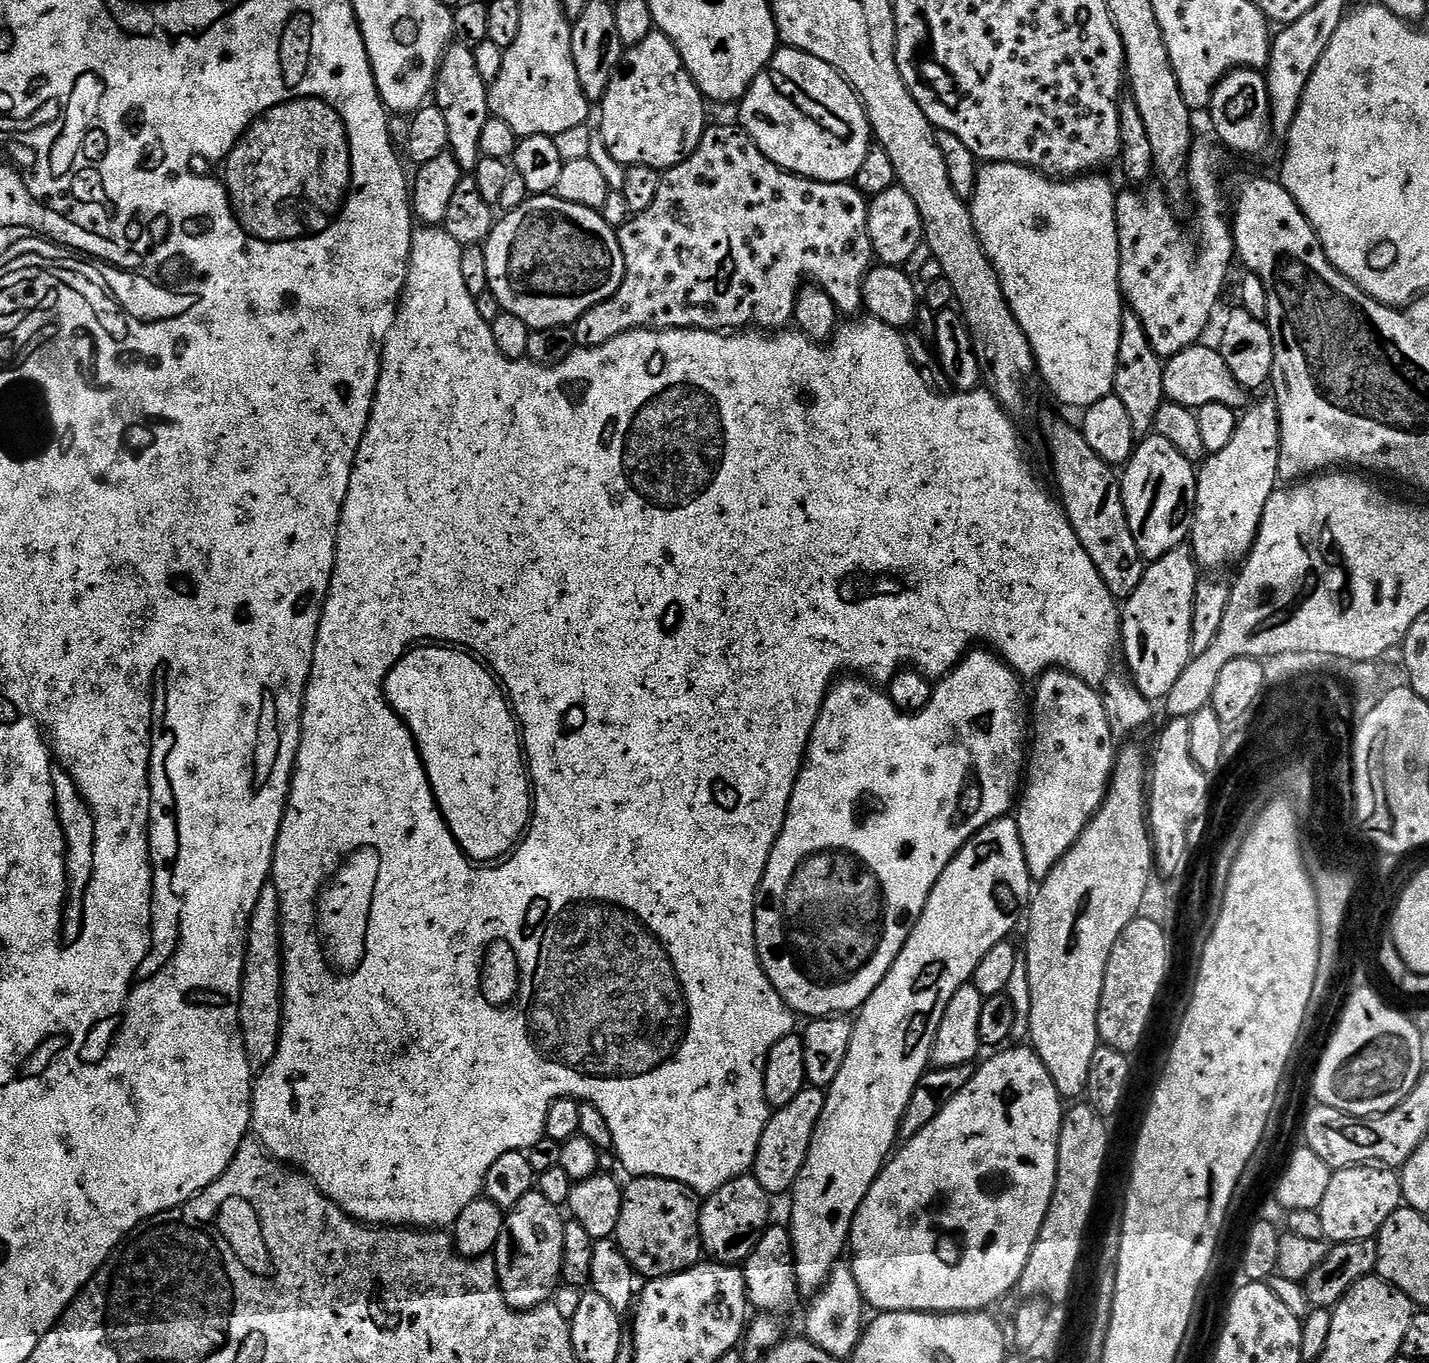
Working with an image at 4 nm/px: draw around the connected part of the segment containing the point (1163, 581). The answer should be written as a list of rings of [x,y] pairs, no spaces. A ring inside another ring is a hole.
[[[1191,547],[1172,548],[1165,556],[1151,561],[1145,567],[1142,582],[1123,601],[1122,615],[1118,620],[1118,636],[1122,641],[1122,648],[1124,644],[1124,660],[1132,671],[1131,683],[1147,700],[1159,702],[1167,698],[1170,690],[1174,690],[1174,682],[1178,682],[1182,670],[1186,670],[1188,661],[1193,657],[1190,646],[1190,618],[1197,579],[1198,565]]]

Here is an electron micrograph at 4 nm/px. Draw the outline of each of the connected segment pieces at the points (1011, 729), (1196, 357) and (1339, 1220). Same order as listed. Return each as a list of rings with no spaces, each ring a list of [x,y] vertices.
[[[972,651],[933,687],[931,698],[917,712],[902,712],[895,708],[887,694],[881,689],[879,692],[875,683],[864,678],[837,679],[824,697],[812,733],[808,735],[808,747],[796,773],[796,785],[792,787],[780,833],[764,863],[764,877],[760,880],[752,913],[756,956],[760,959],[760,966],[784,1005],[797,1017],[819,1018],[852,1014],[859,1010],[880,985],[882,978],[886,978],[890,966],[896,961],[896,955],[908,940],[910,921],[920,915],[936,879],[954,859],[956,851],[981,828],[1013,811],[1018,796],[1018,777],[1026,764],[1026,700],[1020,697],[1022,680],[995,652]]]
[[[1204,342],[1191,344],[1165,361],[1163,392],[1169,403],[1181,404],[1193,410],[1207,404],[1221,404],[1233,410],[1245,407],[1246,389],[1237,382],[1234,374],[1230,374],[1230,366],[1226,366],[1220,351],[1215,347],[1207,348]]]
[[[1357,1166],[1333,1171],[1330,1186],[1326,1186],[1326,1198],[1322,1198],[1318,1211],[1325,1237],[1337,1244],[1345,1244],[1355,1240],[1373,1239],[1386,1222],[1386,1218],[1390,1218],[1390,1214],[1394,1214],[1394,1210],[1401,1207],[1401,1204],[1400,1177],[1395,1171],[1384,1166]]]

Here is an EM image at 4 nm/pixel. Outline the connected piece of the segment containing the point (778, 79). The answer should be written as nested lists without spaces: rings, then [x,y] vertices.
[[[777,47],[776,53],[768,61],[768,67],[763,68],[752,79],[752,85],[750,85],[748,92],[739,101],[738,107],[740,107],[739,127],[748,133],[748,136],[756,143],[758,150],[767,160],[774,162],[786,172],[794,172],[798,176],[805,176],[808,180],[820,180],[824,184],[842,184],[855,181],[858,170],[862,167],[862,162],[866,160],[866,154],[874,140],[872,126],[868,123],[868,116],[864,112],[864,106],[860,103],[860,97],[857,96],[856,91],[845,82],[844,77],[836,69],[830,67],[826,62],[814,58],[809,52],[803,52],[797,48]]]

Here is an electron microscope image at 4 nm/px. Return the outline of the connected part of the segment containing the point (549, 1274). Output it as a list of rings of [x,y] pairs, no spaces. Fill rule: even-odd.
[[[529,1190],[505,1215],[504,1229],[496,1239],[494,1265],[498,1289],[511,1308],[536,1308],[545,1303],[557,1287],[556,1279],[562,1276],[566,1239],[560,1212],[541,1192]]]

